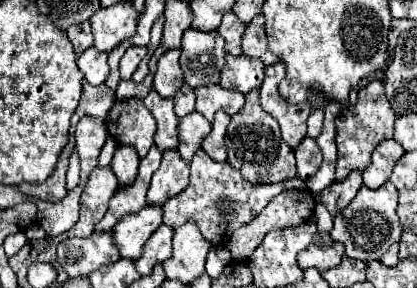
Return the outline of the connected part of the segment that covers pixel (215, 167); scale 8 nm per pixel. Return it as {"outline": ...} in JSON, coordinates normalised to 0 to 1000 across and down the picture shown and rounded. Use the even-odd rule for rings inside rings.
{"outline":[[[475,517],[470,538],[456,559],[456,635],[441,663],[432,663],[422,684],[408,684],[388,726],[393,726],[393,774],[412,795],[441,781],[451,760],[465,760],[480,788],[494,837],[508,851],[542,851],[561,795],[576,781],[600,774],[643,705],[657,677],[691,663],[691,656],[729,656],[724,622],[676,628],[676,635],[647,635],[647,642],[600,642],[571,587],[552,580],[542,559],[523,566],[494,538],[489,517]]]}

